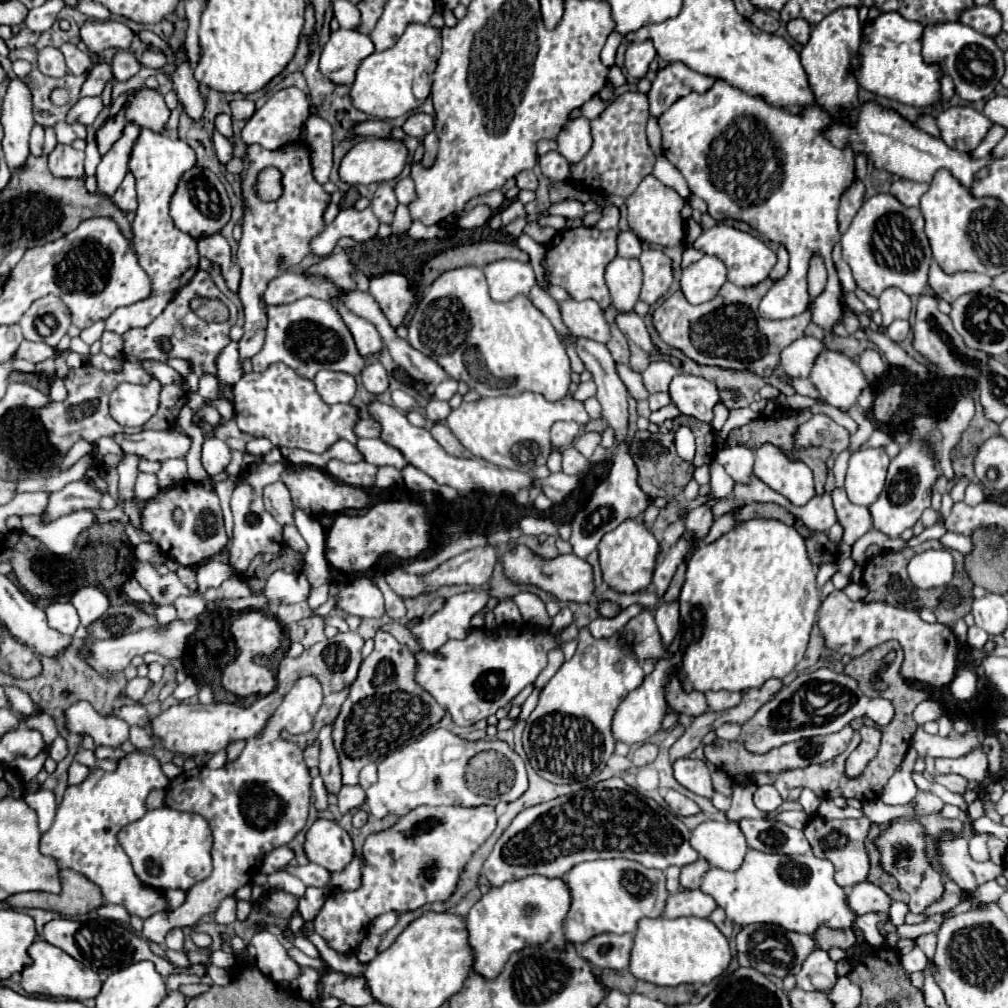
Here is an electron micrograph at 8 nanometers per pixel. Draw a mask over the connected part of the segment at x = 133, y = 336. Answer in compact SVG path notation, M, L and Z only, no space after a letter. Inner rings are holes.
M197 270L195 276L169 300L169 304L165 306L165 310L145 328L133 328L129 332L123 334L123 340L125 340L125 350L123 350L123 356L125 360L131 360L131 362L139 362L143 358L155 358L155 360L163 360L167 362L167 358L175 356L175 358L185 358L185 360L191 360L195 372L199 376L203 374L213 374L217 376L217 358L221 354L221 350L231 342L229 338L229 330L231 326L235 326L237 322L237 308L233 306L231 300L227 300L219 288L213 284L209 272L205 270ZM195 296L201 296L201 298L219 298L221 302L227 304L231 316L225 324L213 324L213 322L205 322L201 320L191 308L189 308L189 300L195 298ZM163 340L171 340L171 348L169 350L163 350L161 342Z

